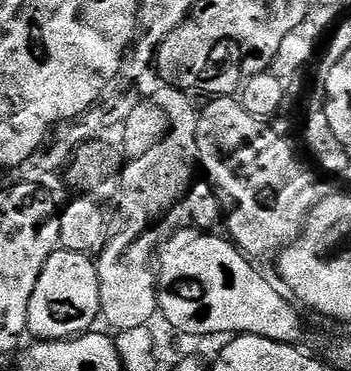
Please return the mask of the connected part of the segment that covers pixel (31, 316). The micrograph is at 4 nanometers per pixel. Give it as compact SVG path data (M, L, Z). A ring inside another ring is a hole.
M61 249L52 253L40 273L40 281L36 281L36 289L32 289L32 301L28 301L27 332L38 341L56 341L57 339L74 339L77 335L87 334L90 327L100 319L100 281L98 280L97 262L89 255L81 255L75 251Z

